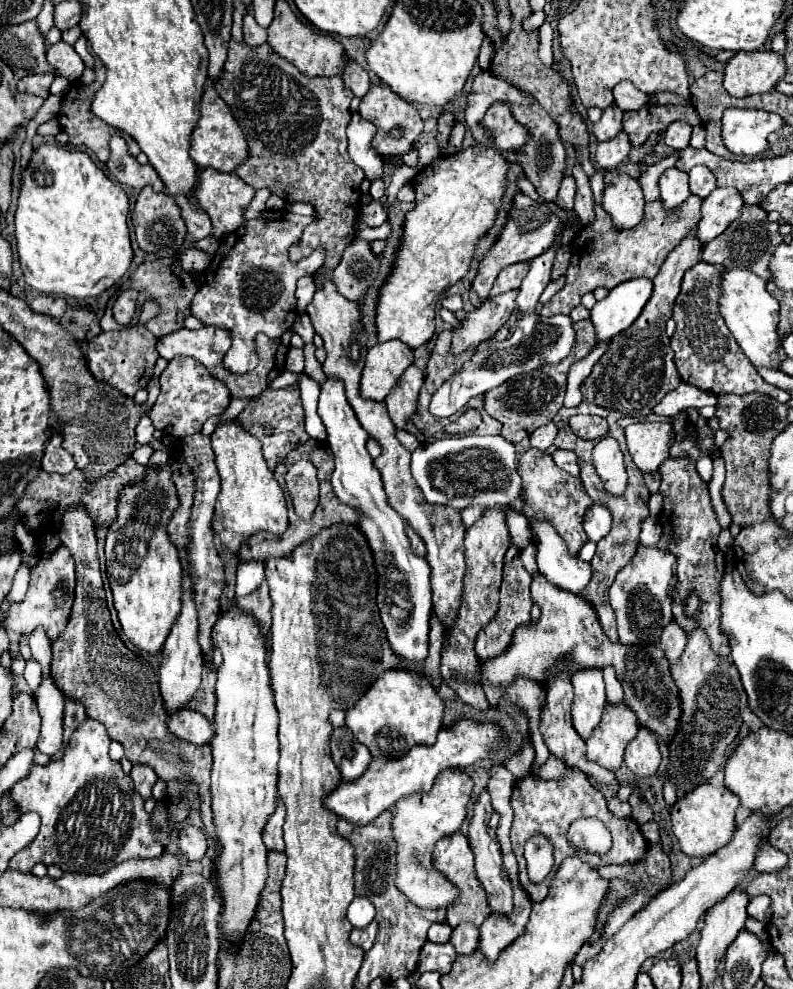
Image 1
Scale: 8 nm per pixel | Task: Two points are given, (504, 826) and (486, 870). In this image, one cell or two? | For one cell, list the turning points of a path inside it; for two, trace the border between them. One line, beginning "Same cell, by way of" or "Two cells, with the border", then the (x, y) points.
Two cells, with the border (496, 830), (497, 840), (499, 841), (499, 846), (502, 852), (503, 864), (505, 870), (507, 870), (507, 872), (511, 876)

